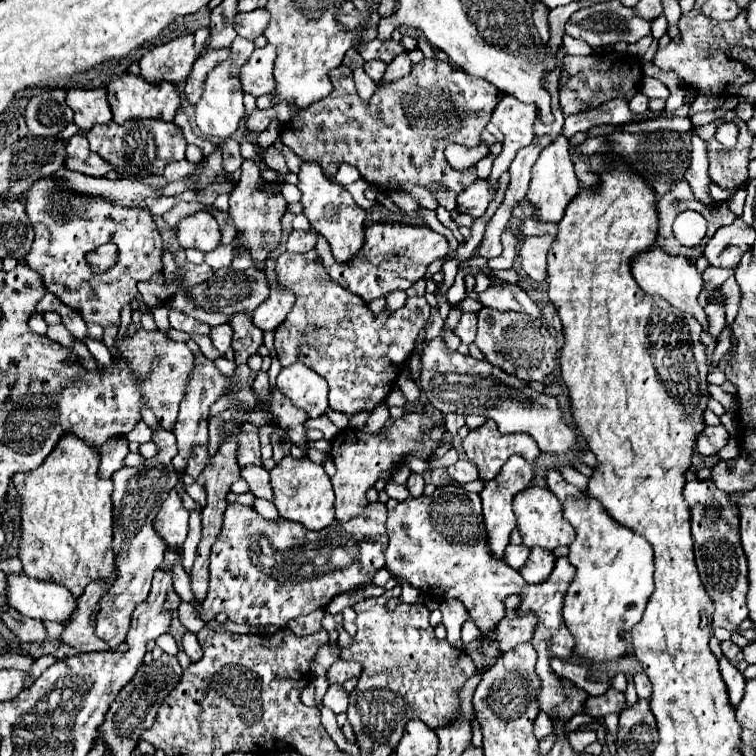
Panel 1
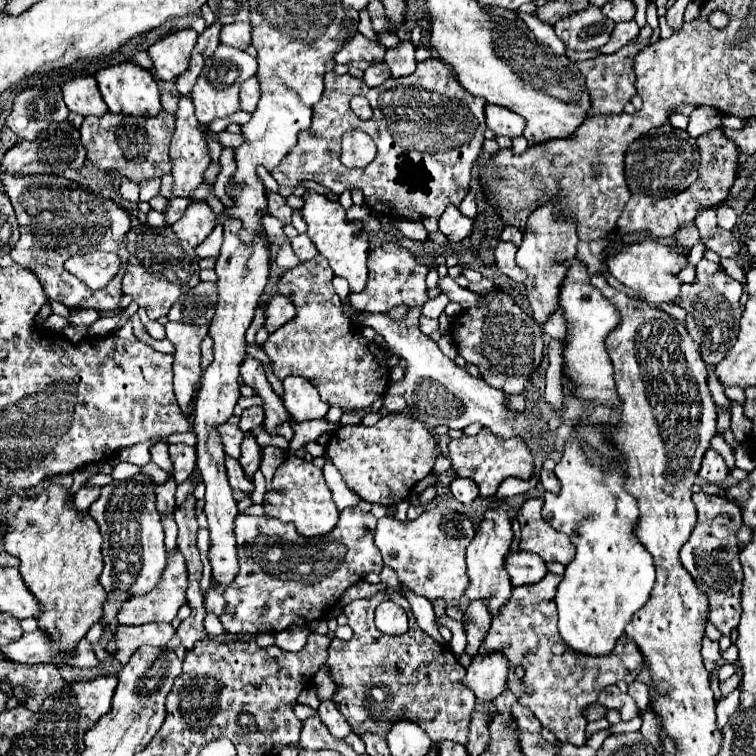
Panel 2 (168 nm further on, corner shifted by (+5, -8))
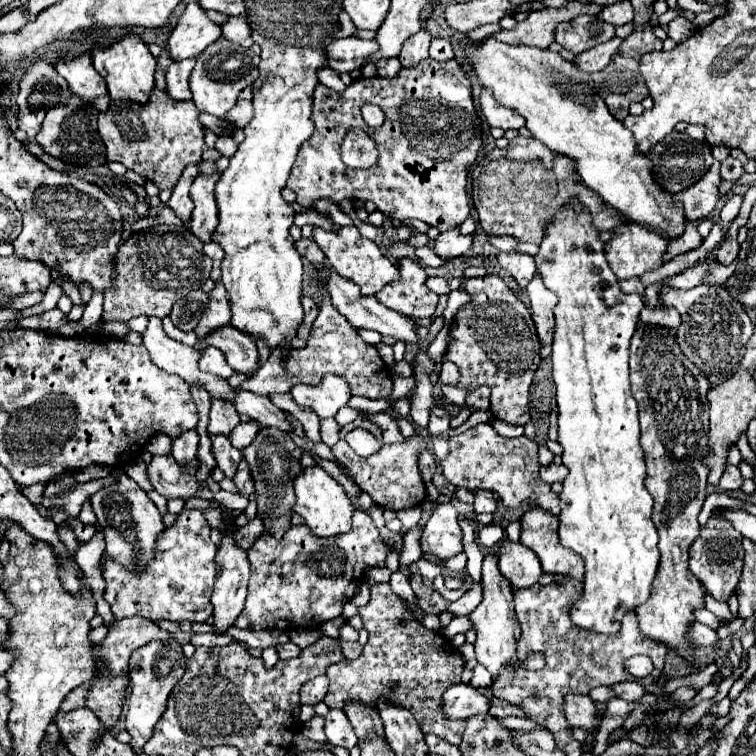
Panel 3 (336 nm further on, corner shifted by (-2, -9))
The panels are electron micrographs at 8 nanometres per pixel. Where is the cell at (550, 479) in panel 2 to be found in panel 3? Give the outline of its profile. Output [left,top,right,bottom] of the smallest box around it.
[540,464,568,484]

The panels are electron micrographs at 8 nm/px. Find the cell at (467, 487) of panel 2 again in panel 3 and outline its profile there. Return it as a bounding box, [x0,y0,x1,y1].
[472,488,496,512]

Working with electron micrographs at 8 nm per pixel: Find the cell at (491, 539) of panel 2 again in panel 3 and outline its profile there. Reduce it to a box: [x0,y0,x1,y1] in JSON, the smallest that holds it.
[468,552,520,678]

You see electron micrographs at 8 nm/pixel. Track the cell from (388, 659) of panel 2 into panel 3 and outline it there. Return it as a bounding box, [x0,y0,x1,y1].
[324,584,466,744]

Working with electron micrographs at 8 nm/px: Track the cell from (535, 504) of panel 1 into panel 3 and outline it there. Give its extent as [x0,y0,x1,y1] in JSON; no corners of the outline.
[520,508,584,580]

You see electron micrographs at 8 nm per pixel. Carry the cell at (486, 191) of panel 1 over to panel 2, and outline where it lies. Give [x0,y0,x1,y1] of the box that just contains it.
[439,205,473,243]

